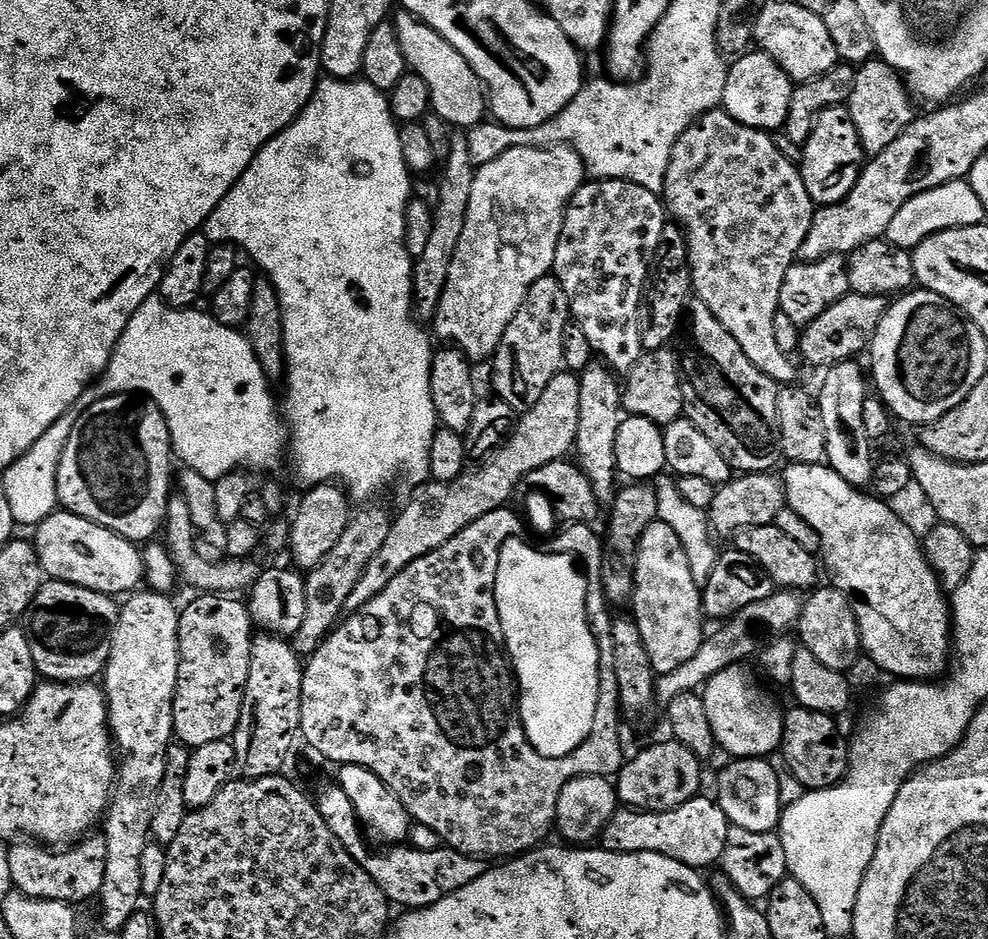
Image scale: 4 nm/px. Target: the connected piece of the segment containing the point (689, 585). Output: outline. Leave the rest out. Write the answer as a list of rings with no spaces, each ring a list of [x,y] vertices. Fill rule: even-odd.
[[[654,522],[642,534],[640,548],[636,551],[634,569],[634,591],[630,597],[631,615],[638,630],[642,634],[642,642],[646,646],[646,654],[650,654],[652,669],[660,676],[670,674],[670,670],[678,670],[685,662],[690,662],[694,654],[702,646],[706,635],[706,617],[702,611],[702,588],[694,582],[694,574],[690,574],[690,562],[686,562],[686,550],[682,550],[682,542],[678,542],[678,534],[670,530],[670,526]]]

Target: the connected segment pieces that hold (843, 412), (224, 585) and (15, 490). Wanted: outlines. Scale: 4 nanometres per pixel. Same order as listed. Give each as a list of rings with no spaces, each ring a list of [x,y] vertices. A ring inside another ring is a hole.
[[[851,359],[827,369],[823,373],[824,381],[820,384],[818,399],[822,422],[826,425],[827,465],[839,476],[846,478],[846,482],[850,482],[855,488],[863,489],[872,483],[874,444],[866,434],[866,421],[862,418],[862,406],[870,394],[870,384],[866,379],[865,369],[863,372],[856,363],[855,359]]]
[[[173,494],[168,497],[168,514],[166,517],[166,532],[168,540],[166,547],[176,562],[179,575],[195,591],[200,594],[244,594],[252,587],[252,583],[260,577],[261,565],[256,565],[255,559],[234,560],[223,559],[219,564],[201,559],[193,544],[194,529],[190,518],[190,506],[186,506],[183,496]]]
[[[67,419],[52,424],[50,430],[20,460],[15,460],[10,468],[2,474],[2,486],[6,490],[6,498],[14,510],[14,518],[21,525],[35,526],[41,524],[44,517],[54,510],[54,502],[58,501],[58,462],[60,452],[66,446],[70,424]]]

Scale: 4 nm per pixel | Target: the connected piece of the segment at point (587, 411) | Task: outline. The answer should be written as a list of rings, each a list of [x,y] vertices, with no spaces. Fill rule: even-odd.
[[[593,358],[586,370],[578,373],[580,377],[580,410],[578,413],[578,438],[574,449],[578,467],[590,478],[594,494],[601,506],[610,506],[616,501],[618,473],[614,442],[618,442],[618,426],[624,417],[624,390],[617,373],[613,372],[603,360]],[[580,459],[580,460],[579,460]]]

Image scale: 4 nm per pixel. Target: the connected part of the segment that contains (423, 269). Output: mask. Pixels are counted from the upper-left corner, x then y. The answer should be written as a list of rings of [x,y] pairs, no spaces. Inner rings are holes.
[[[453,135],[450,154],[442,161],[444,177],[438,180],[439,201],[432,213],[434,230],[430,230],[426,250],[421,256],[415,257],[412,269],[412,299],[421,321],[431,321],[436,315],[436,307],[450,274],[450,262],[454,262],[454,250],[458,250],[458,242],[462,238],[462,226],[466,226],[466,210],[470,206],[470,190],[474,190],[477,167],[470,158],[467,135]]]

